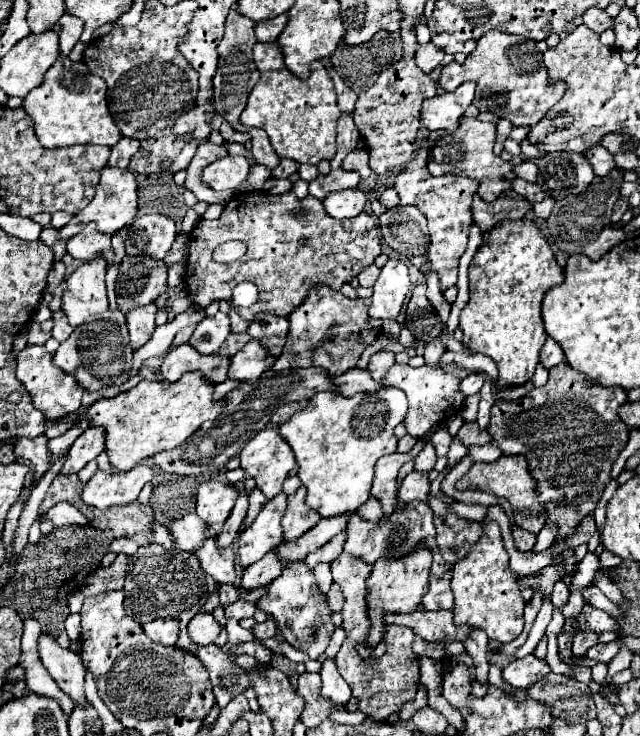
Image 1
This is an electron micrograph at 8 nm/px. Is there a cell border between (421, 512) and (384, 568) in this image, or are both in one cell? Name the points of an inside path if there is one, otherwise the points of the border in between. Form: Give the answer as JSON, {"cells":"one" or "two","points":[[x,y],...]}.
{"cells":"two","points":[[373,564],[382,558],[401,558],[404,554],[410,553],[420,542],[426,542],[433,554],[432,576]]}

